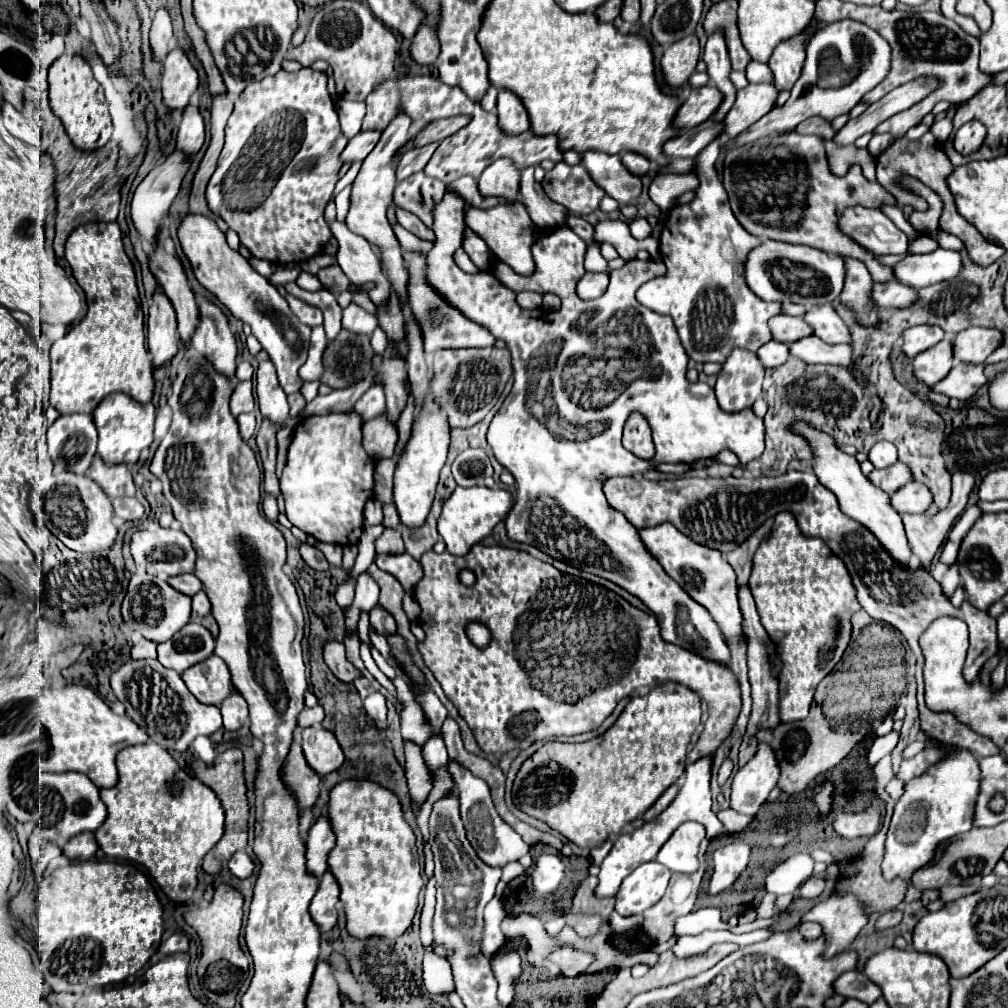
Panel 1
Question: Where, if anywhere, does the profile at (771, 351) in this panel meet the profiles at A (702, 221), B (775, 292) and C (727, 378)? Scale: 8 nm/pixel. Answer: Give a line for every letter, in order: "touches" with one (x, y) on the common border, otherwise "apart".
A: touches (764, 343)
B: apart
C: touches (761, 362)

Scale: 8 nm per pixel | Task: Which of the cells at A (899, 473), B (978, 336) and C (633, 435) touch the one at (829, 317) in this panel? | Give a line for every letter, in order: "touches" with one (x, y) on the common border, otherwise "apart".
A: apart
B: apart
C: apart

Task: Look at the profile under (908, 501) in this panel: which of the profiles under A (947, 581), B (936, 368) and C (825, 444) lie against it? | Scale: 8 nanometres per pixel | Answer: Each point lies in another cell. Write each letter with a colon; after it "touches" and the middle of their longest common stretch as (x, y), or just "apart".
A: apart
B: apart
C: touches (893, 506)

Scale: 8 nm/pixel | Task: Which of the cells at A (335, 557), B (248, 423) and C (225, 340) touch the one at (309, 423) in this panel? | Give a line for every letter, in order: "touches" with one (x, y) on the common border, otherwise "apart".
A: touches (331, 543)
B: apart
C: apart

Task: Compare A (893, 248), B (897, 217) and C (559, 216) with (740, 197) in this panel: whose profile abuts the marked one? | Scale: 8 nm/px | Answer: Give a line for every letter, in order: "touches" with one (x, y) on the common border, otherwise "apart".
A: touches (849, 234)
B: touches (889, 205)
C: apart

